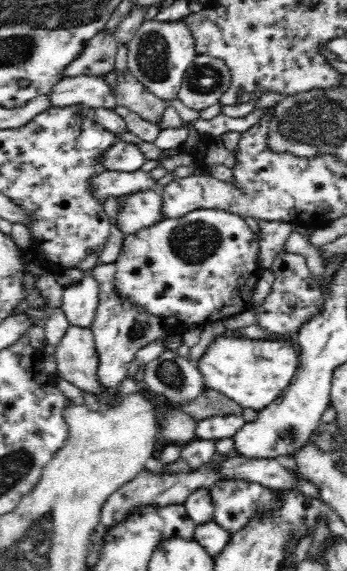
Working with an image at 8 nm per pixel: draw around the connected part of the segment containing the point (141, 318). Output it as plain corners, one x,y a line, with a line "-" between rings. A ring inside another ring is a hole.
114,262
97,264
91,270
91,273
95,275
97,281
100,283
101,288
95,319
90,326
98,353
96,379
98,379
103,394
109,394
111,397
116,397
119,394
118,388
120,388
122,380
127,378
128,366
132,362
136,352
140,348
144,348
144,345
160,339
165,333
162,330
162,324
158,322
156,317
144,315
144,311
138,311
132,303
128,303
128,301
120,299
120,295
116,295
114,283
112,283
114,272
116,272

